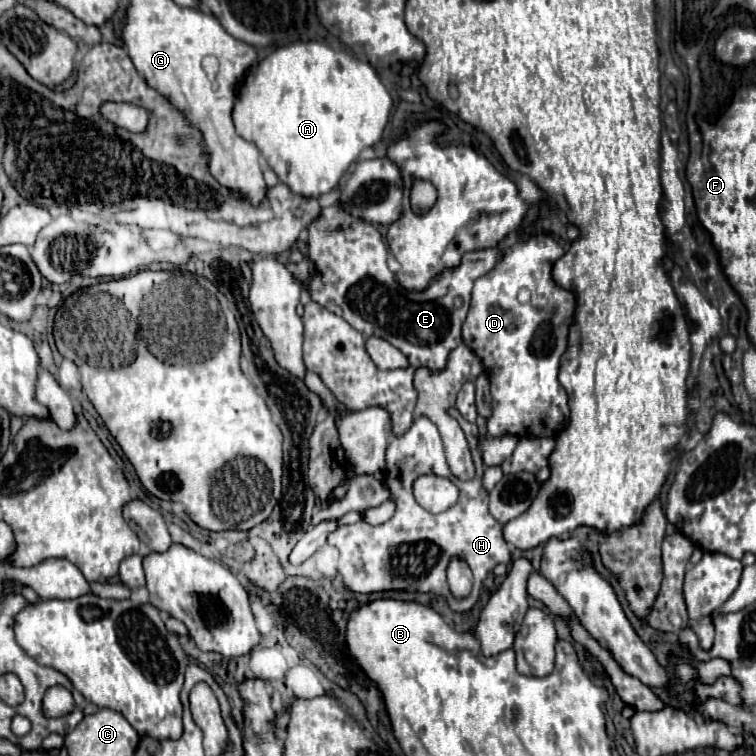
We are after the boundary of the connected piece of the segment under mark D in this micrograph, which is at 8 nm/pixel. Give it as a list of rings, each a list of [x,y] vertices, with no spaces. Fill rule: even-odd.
[[[549,235],[531,237],[529,241],[515,243],[507,249],[499,263],[473,285],[471,307],[463,323],[463,341],[481,359],[485,375],[491,381],[493,415],[487,419],[487,431],[491,437],[555,437],[567,427],[571,411],[567,405],[567,391],[559,385],[557,377],[561,359],[569,345],[569,331],[575,319],[577,301],[573,291],[559,287],[551,275],[555,261],[559,261],[565,251],[567,249]]]

